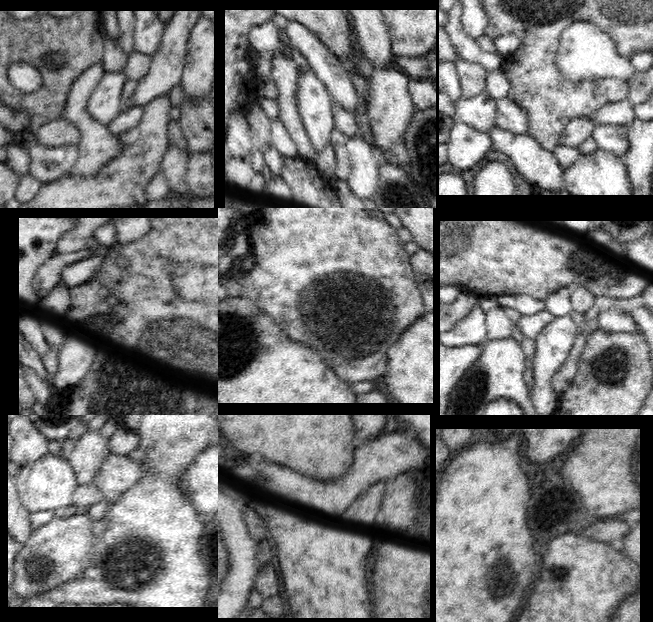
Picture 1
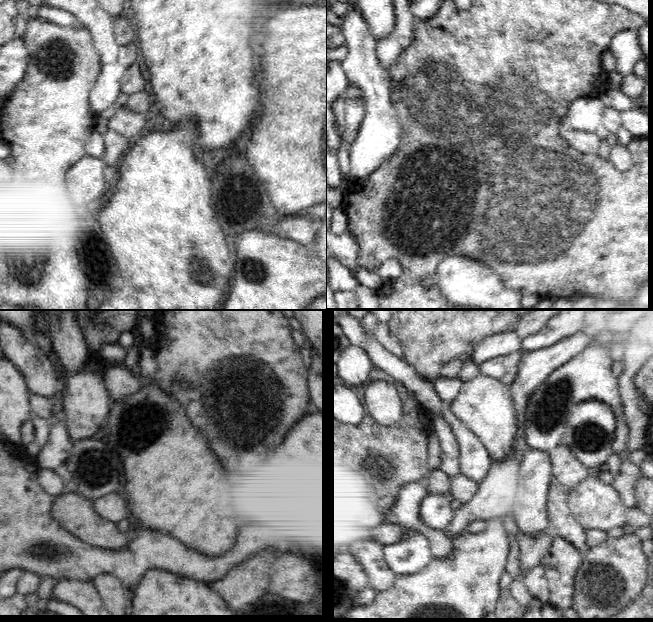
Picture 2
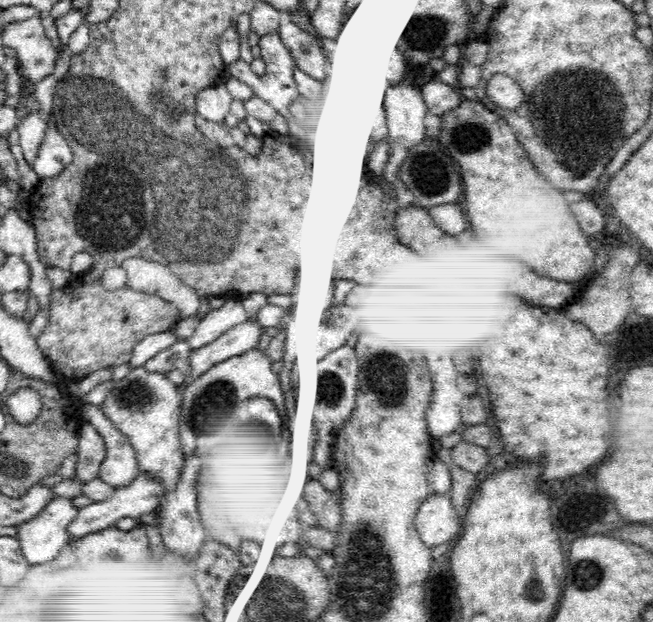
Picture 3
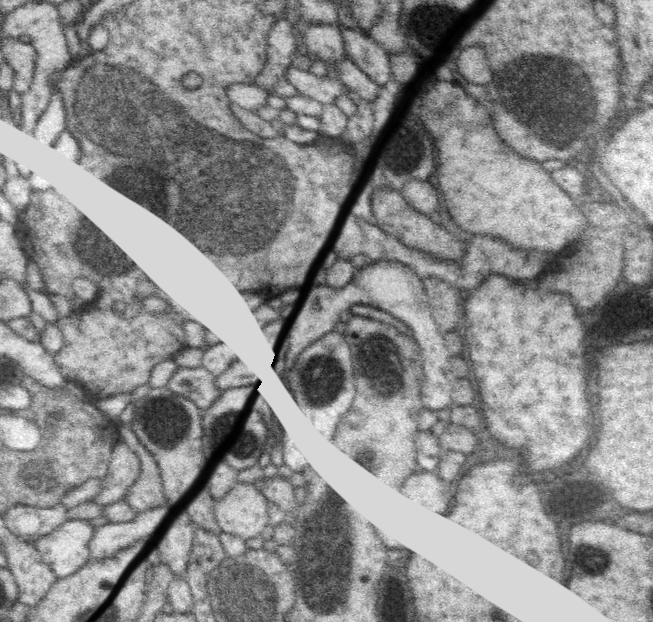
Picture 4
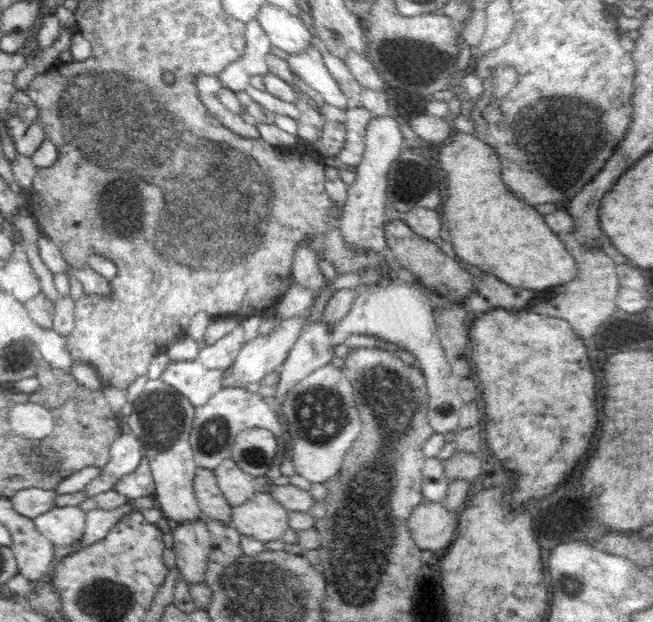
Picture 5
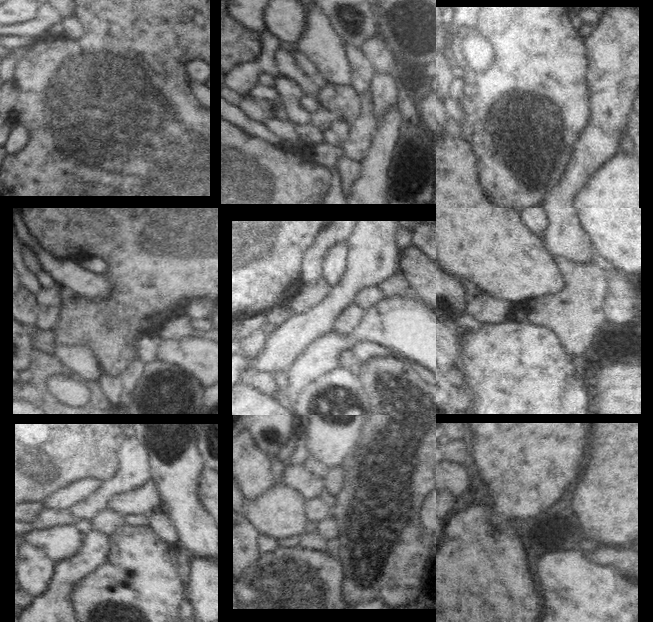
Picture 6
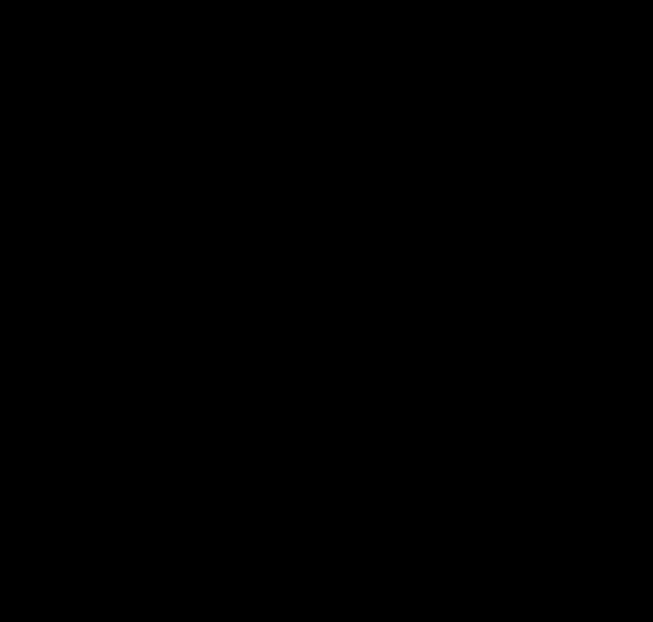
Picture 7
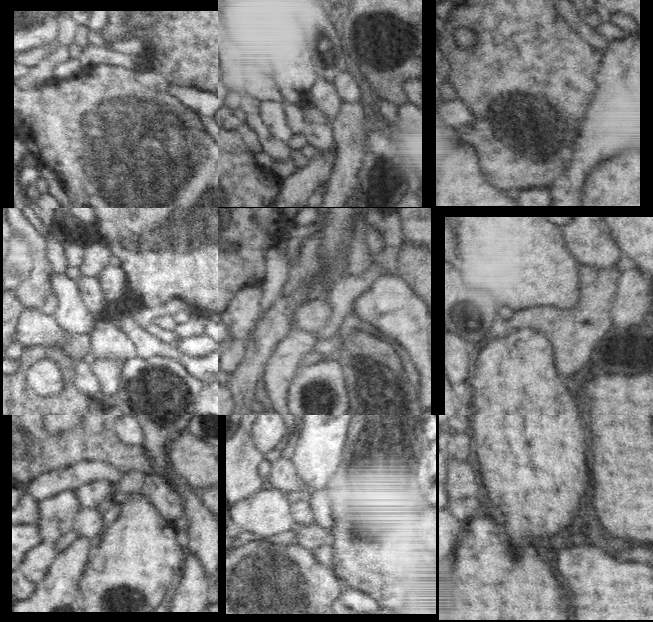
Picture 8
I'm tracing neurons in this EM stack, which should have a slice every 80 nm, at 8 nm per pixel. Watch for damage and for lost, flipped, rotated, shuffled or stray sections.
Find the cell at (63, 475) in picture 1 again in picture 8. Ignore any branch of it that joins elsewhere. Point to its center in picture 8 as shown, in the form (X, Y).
(267, 512)

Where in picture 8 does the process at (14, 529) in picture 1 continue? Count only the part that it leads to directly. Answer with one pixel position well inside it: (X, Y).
(196, 461)

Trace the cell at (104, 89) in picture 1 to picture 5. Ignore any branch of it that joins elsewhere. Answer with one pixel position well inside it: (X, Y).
(64, 525)

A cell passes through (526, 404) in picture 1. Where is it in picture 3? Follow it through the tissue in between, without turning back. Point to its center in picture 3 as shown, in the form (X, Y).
(209, 400)

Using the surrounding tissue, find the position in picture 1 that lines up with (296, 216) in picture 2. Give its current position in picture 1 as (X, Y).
(611, 521)

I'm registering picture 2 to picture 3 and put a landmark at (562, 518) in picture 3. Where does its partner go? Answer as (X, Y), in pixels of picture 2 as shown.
(220, 207)

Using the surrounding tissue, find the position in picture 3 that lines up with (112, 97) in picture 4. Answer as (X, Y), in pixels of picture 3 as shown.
(93, 105)

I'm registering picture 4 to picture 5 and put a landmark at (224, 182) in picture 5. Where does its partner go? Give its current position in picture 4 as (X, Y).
(244, 177)

